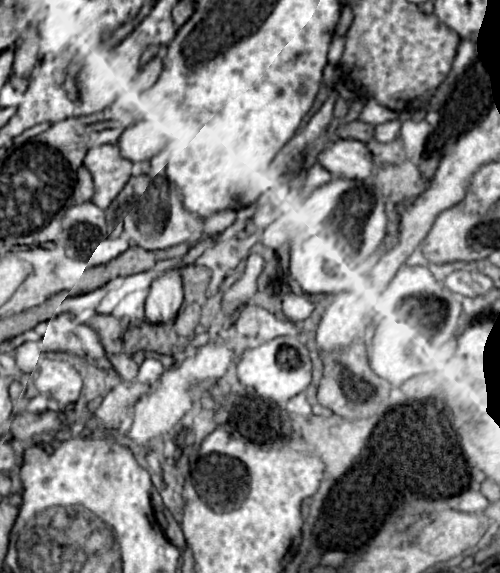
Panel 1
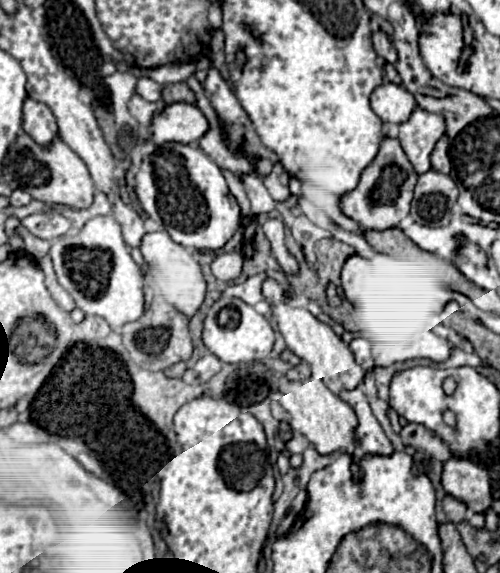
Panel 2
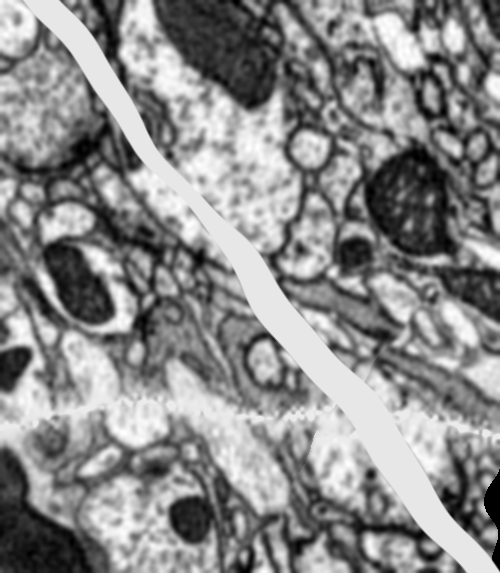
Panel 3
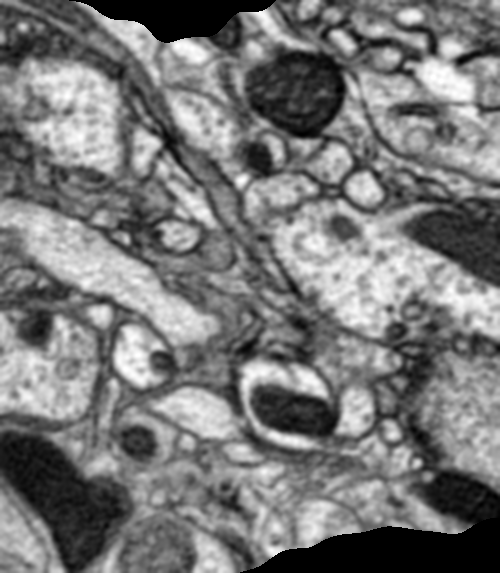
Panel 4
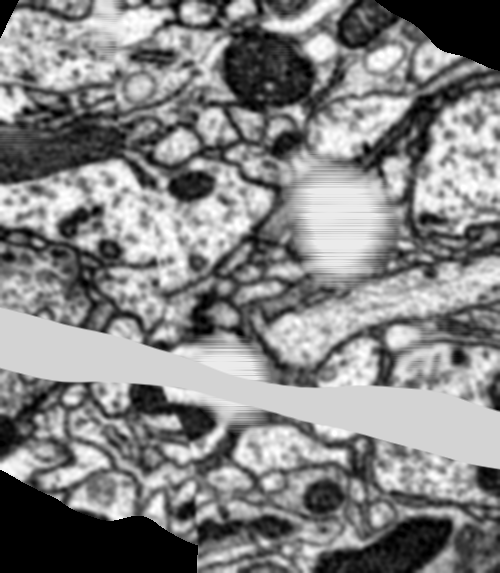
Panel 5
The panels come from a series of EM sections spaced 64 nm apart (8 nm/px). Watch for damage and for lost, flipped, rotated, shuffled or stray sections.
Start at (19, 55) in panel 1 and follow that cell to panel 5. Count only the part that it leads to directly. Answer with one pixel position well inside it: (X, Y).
(194, 12)

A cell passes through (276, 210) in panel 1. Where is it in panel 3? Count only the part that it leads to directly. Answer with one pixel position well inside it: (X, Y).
(183, 266)

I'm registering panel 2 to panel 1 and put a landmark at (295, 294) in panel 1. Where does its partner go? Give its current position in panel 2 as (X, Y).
(229, 253)

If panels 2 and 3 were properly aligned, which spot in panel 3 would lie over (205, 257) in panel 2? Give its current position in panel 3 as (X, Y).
(115, 347)

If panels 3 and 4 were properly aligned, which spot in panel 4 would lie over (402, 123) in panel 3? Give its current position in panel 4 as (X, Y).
(372, 87)

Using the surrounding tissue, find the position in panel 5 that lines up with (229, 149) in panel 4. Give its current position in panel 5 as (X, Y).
(319, 142)

